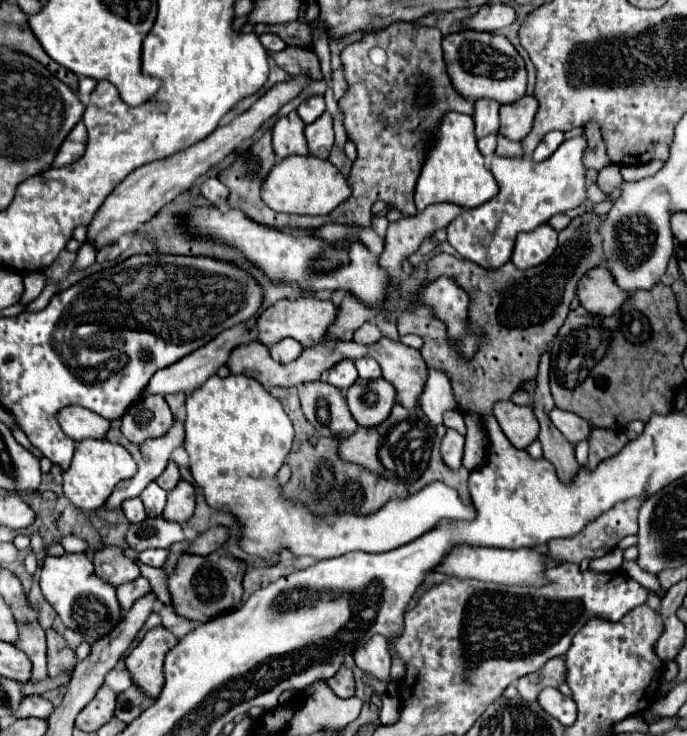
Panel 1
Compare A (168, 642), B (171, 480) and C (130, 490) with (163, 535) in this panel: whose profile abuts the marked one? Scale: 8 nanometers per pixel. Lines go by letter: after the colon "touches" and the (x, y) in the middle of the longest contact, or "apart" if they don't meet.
A: apart
B: apart
C: apart

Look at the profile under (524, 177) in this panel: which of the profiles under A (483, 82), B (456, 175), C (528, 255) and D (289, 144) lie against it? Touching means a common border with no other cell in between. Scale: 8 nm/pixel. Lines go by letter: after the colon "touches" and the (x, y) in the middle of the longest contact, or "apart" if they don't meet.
A: apart
B: touches (491, 197)
C: touches (522, 232)
D: apart

